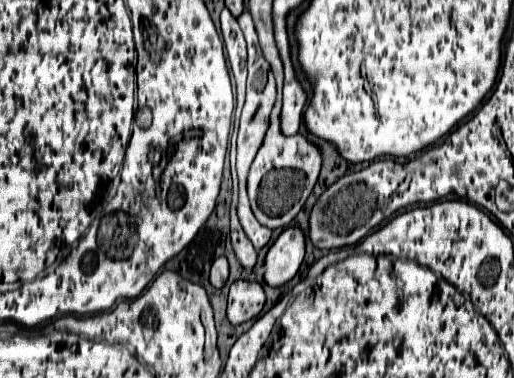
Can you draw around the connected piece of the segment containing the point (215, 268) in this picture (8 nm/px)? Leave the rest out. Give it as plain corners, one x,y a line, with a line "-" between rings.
219,256
213,266
211,266
211,274
209,274
209,282
213,288
221,288
225,282
227,282
227,276
229,276
229,264
227,264
227,258
225,256

